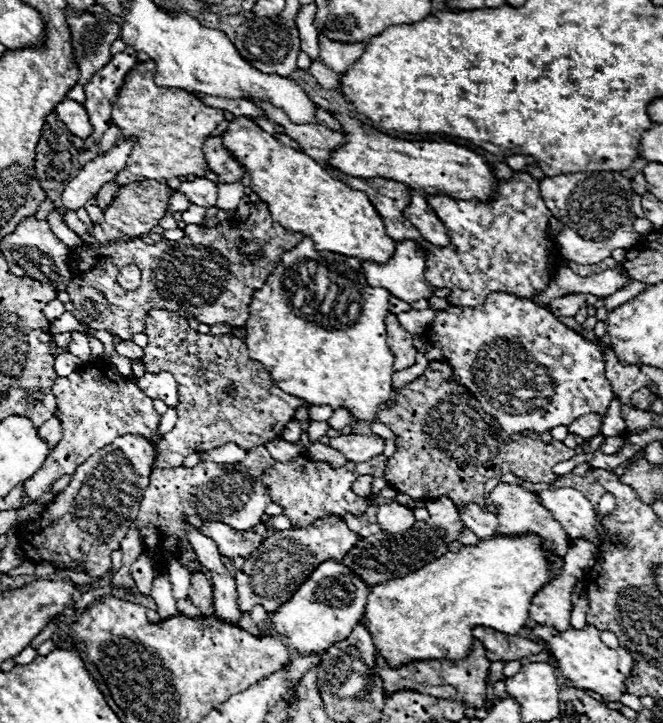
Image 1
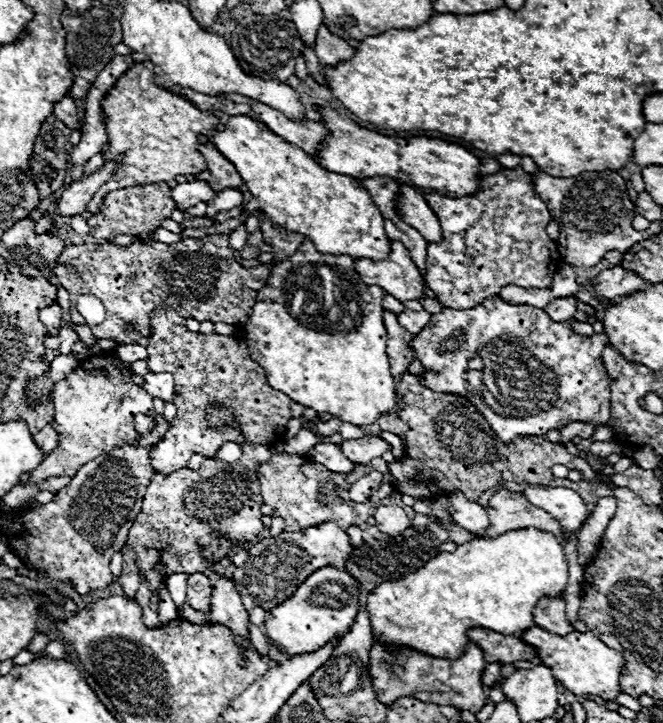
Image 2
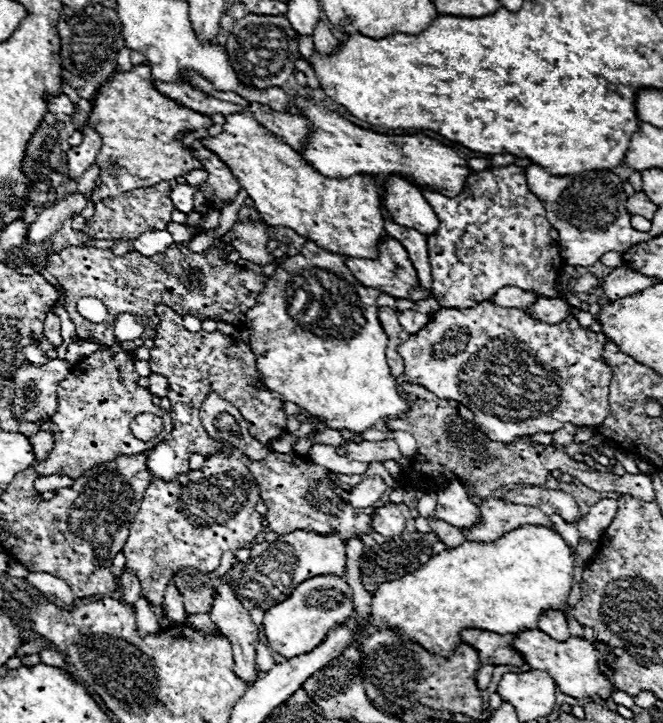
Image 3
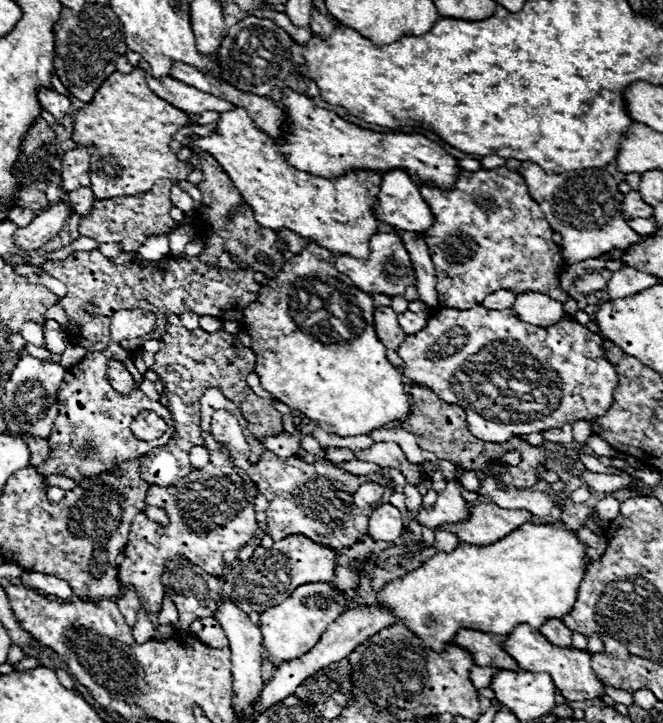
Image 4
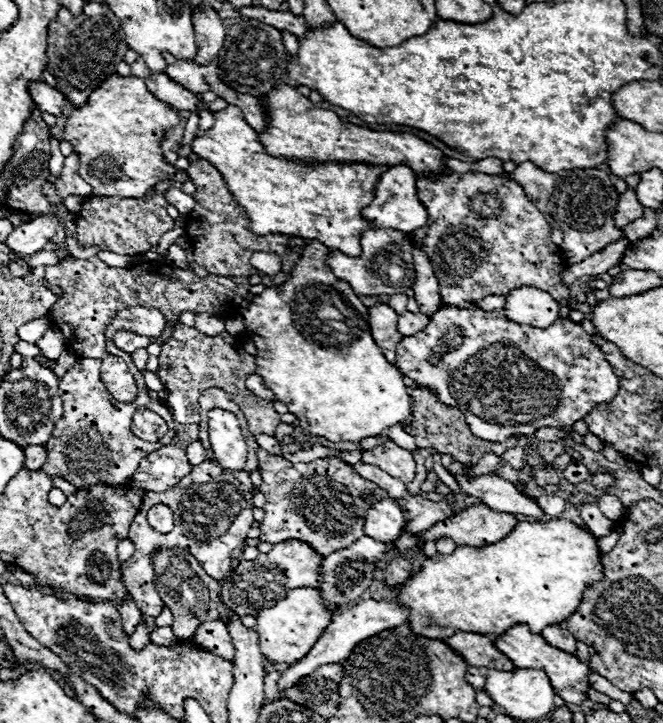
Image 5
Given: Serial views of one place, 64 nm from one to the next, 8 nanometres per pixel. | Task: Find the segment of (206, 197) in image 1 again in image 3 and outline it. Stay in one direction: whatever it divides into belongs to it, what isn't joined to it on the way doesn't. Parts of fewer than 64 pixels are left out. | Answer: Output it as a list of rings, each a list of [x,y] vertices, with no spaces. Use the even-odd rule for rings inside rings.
[[[176,184],[176,186],[172,188],[172,194],[170,194],[170,198],[172,198],[172,202],[174,202],[176,210],[180,210],[180,212],[184,212],[184,214],[192,212],[194,194],[196,194],[198,190],[200,190],[198,186],[190,186],[190,184]]]

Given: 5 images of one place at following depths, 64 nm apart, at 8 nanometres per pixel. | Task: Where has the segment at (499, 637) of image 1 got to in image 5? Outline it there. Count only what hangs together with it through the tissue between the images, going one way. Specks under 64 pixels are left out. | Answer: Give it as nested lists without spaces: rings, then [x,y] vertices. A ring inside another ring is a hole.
[[[456,632],[454,636],[446,638],[444,642],[456,650],[470,666],[486,666],[494,670],[516,670],[510,658],[506,658],[496,646],[494,640],[498,636],[486,634],[470,634],[470,632]]]

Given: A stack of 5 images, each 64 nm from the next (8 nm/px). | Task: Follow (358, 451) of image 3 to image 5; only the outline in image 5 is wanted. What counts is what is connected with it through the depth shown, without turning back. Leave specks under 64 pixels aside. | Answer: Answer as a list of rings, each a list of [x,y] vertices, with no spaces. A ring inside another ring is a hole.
[[[386,442],[386,444],[380,444],[372,450],[366,450],[362,454],[362,462],[380,466],[390,476],[400,478],[404,484],[412,482],[416,476],[416,462],[414,462],[412,454],[402,450],[394,442]]]

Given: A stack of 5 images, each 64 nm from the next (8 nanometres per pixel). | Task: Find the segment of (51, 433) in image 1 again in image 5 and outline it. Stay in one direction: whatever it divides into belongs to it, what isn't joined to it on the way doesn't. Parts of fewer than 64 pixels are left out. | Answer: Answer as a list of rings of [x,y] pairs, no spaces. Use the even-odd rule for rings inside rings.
[[[26,446],[26,466],[28,470],[40,470],[46,462],[46,448],[44,446]]]

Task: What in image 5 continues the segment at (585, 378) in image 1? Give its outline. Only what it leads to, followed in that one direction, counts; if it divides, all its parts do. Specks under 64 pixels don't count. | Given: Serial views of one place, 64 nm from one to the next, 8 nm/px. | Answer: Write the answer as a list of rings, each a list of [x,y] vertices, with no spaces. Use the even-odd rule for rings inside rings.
[[[444,306],[442,310],[438,310],[438,314],[430,316],[430,322],[428,322],[426,330],[418,332],[418,336],[406,336],[398,344],[396,358],[398,358],[396,368],[400,370],[402,376],[408,376],[418,386],[430,388],[440,398],[440,402],[444,402],[448,406],[456,406],[458,410],[462,410],[462,414],[466,414],[466,422],[468,422],[468,426],[472,430],[472,434],[478,436],[478,438],[482,438],[482,440],[490,440],[490,442],[504,442],[510,436],[520,436],[520,434],[530,436],[536,430],[546,428],[546,426],[550,426],[550,428],[567,427],[572,433],[572,427],[576,420],[582,420],[594,406],[610,402],[616,396],[616,392],[618,392],[618,376],[614,376],[614,370],[612,370],[610,362],[606,362],[604,354],[598,350],[598,346],[594,346],[592,336],[588,332],[584,332],[580,324],[576,324],[576,322],[572,322],[568,318],[560,318],[560,320],[556,320],[548,328],[534,328],[534,326],[524,326],[524,324],[508,320],[502,310],[484,312],[482,308],[474,308],[474,310],[462,308],[460,310],[460,308],[454,308],[454,306]]]

